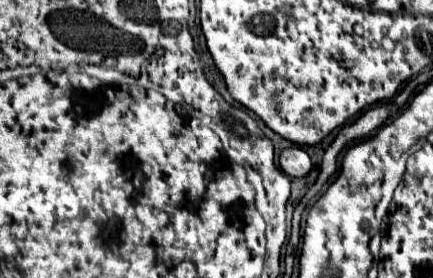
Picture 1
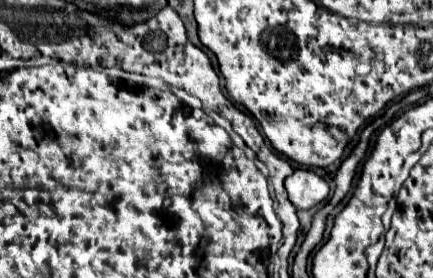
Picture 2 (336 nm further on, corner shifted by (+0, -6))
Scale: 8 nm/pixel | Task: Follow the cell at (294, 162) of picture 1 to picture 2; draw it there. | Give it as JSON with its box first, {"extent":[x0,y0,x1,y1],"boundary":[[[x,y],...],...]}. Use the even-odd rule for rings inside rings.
{"extent":[285,168,329,210],"boundary":[[[297,168],[287,180],[285,188],[289,192],[289,200],[295,204],[297,210],[313,208],[315,204],[323,202],[329,194],[327,182],[313,170]]]}

